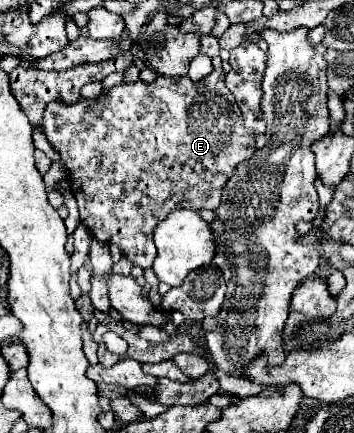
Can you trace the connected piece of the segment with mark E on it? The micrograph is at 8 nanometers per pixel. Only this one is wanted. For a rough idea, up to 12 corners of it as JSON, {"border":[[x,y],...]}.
{"border":[[218,68],[42,130],[80,220],[144,270],[172,210],[216,210],[256,134]]}

